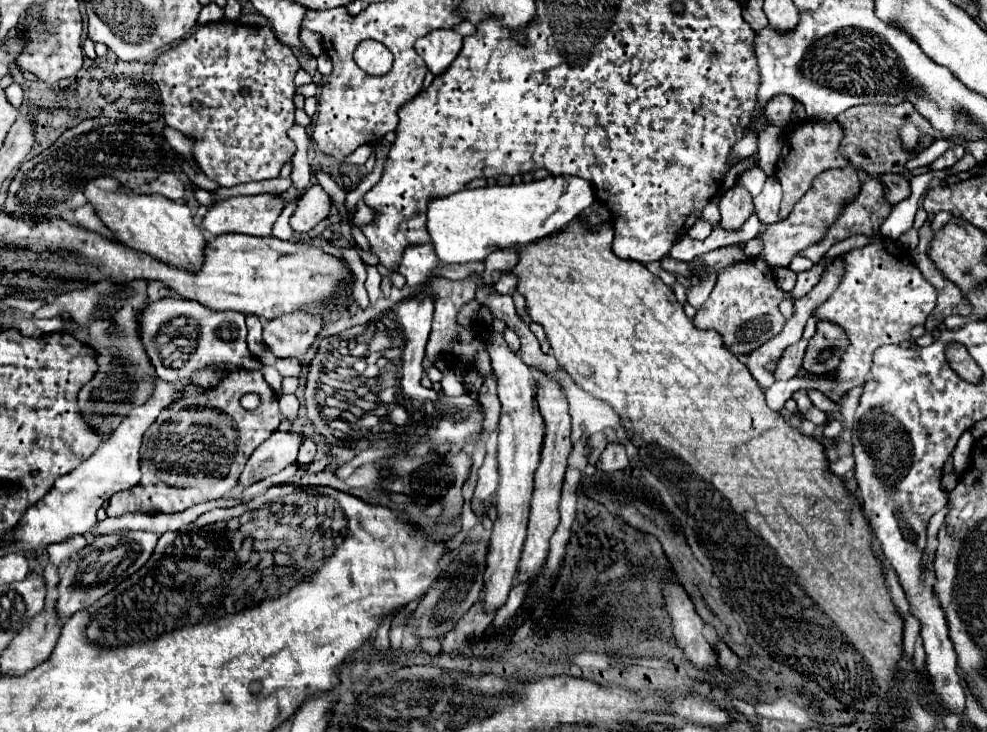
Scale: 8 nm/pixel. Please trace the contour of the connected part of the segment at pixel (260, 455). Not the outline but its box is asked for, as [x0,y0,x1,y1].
[246,431,302,479]

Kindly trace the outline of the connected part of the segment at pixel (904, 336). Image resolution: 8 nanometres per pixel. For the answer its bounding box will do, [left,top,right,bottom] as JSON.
[814,241,936,393]

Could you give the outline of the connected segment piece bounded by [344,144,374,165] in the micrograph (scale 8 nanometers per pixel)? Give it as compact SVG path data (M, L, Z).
M370 144L360 146L350 157L344 161L346 164L364 165L370 155L374 152L374 147Z

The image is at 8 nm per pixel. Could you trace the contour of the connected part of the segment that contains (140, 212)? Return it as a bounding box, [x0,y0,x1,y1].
[84,179,206,273]

